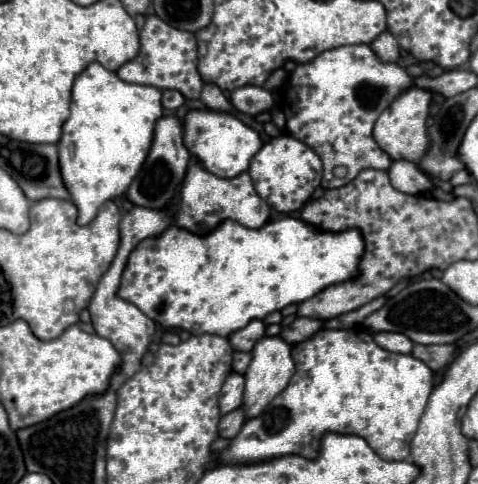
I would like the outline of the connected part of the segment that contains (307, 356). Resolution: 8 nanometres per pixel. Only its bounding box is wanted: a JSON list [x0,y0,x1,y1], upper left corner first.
[222,329,434,463]

